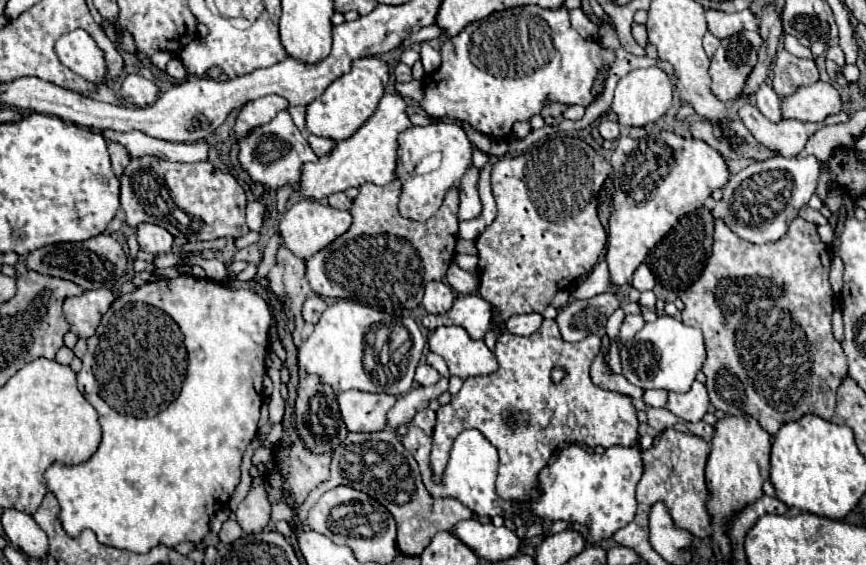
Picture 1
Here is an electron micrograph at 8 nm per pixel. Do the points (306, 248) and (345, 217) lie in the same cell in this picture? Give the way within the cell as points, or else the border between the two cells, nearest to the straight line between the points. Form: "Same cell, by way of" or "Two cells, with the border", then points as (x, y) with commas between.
Same cell, by way of (308, 226)

